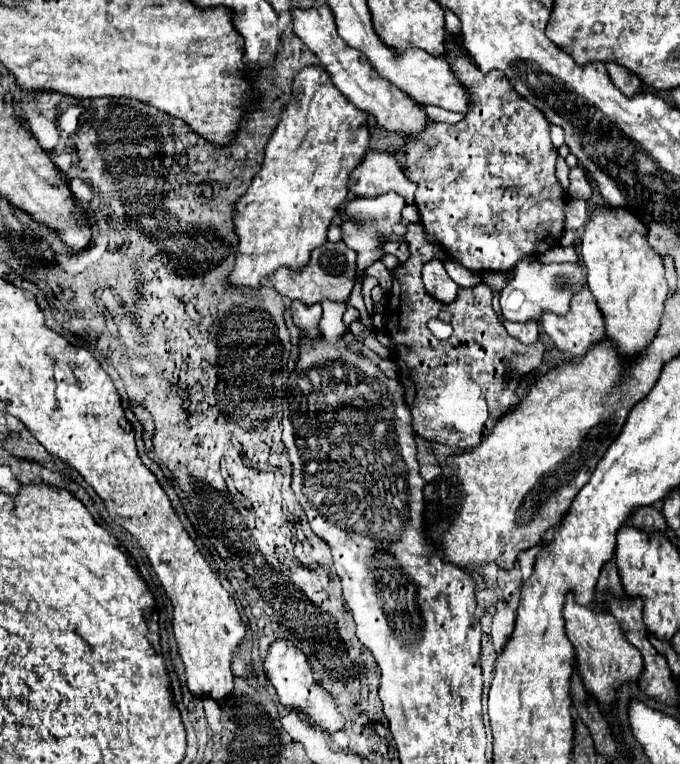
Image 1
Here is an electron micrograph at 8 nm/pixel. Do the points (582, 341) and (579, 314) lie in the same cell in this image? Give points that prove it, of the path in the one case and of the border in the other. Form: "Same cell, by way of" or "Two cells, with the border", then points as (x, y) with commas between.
Same cell, by way of (577, 329)

